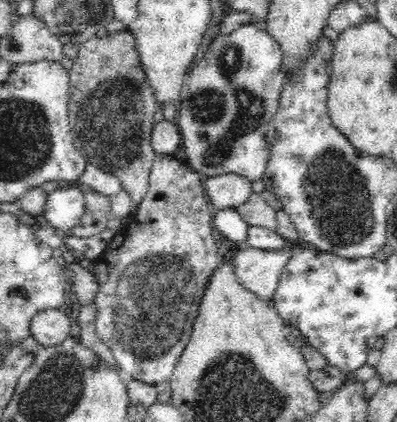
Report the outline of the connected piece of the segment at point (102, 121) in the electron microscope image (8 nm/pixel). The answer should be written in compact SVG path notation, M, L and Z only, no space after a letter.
M127 29L108 33L106 37L92 35L86 42L78 44L78 51L69 70L70 102L68 118L74 145L87 163L94 164L106 173L111 173L123 184L123 189L133 201L131 215L146 197L149 175L156 156L151 146L152 114L156 110L157 98L147 80L146 71L140 64L135 36Z

